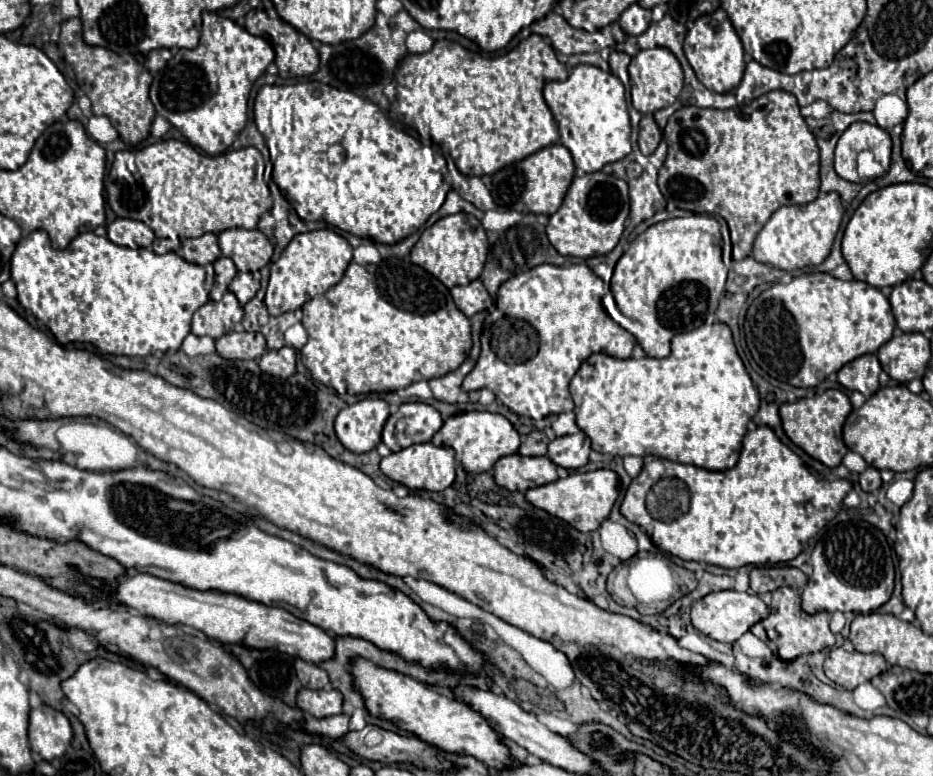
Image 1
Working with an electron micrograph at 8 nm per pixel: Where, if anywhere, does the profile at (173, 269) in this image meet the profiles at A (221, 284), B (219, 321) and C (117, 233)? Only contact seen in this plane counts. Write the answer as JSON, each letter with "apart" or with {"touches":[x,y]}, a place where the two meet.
{"A":{"touches":[210,289]},"B":{"touches":[195,311]},"C":{"touches":[126,246]}}

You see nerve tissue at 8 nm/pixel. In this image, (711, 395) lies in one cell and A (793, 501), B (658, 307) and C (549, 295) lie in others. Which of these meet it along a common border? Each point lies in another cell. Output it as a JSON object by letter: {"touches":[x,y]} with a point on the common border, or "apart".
{"A":{"touches":[710,469]},"B":{"touches":[671,340]},"C":{"touches":[579,368]}}

